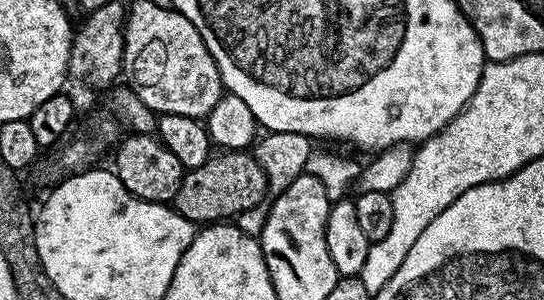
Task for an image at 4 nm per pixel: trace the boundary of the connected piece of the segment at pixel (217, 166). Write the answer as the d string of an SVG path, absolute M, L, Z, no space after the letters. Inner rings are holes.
M229 150L216 153L205 164L201 164L201 168L184 173L181 188L177 188L173 209L185 216L185 220L196 224L219 224L260 205L268 194L267 177L254 153Z

